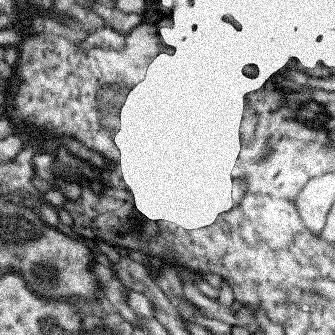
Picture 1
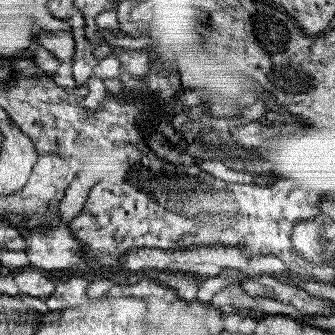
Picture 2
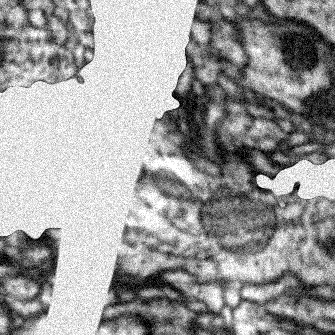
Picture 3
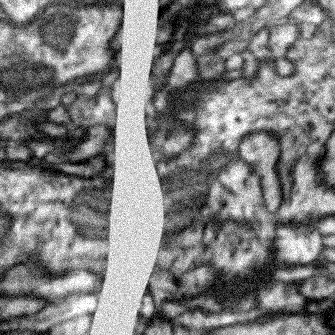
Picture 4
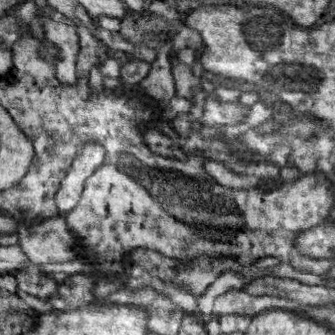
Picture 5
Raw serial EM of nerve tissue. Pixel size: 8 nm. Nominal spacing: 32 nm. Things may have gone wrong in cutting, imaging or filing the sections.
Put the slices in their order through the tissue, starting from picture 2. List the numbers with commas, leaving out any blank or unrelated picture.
2, 5, 4, 3, 1

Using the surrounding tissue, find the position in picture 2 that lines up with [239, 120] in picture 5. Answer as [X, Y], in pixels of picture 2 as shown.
[240, 117]

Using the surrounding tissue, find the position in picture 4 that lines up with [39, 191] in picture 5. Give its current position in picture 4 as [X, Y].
[297, 190]

